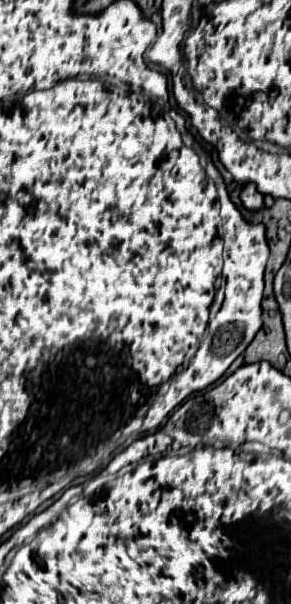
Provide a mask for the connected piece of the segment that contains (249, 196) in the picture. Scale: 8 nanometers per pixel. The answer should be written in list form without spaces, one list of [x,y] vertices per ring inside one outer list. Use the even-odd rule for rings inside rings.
[[[248,184],[248,186],[242,186],[240,188],[240,200],[242,200],[242,204],[246,206],[246,208],[250,208],[250,210],[256,210],[256,208],[260,208],[264,202],[264,196],[258,192],[258,188],[256,186],[252,186],[252,184]]]

